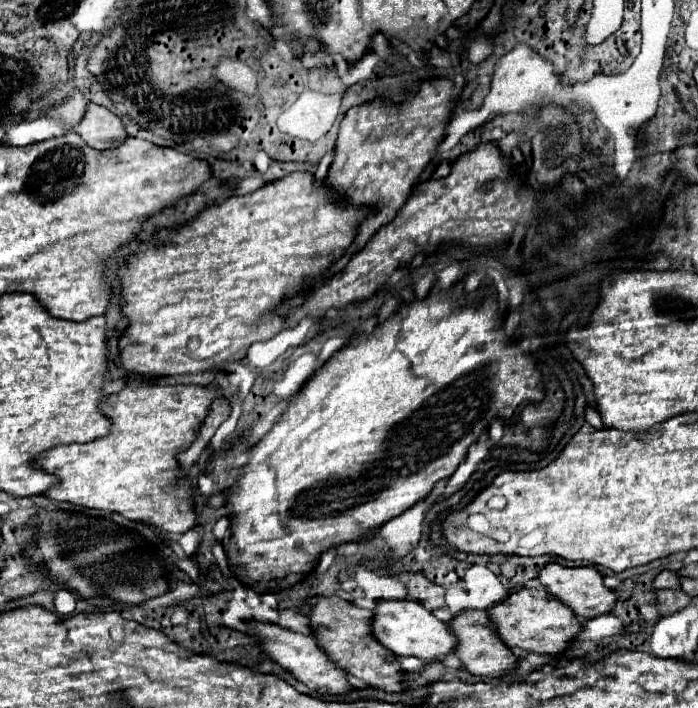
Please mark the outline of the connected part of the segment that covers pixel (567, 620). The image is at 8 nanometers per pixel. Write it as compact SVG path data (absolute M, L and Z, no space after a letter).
M521 588L519 592L509 594L507 600L489 608L489 614L501 640L509 648L521 648L525 652L547 654L553 658L561 658L581 630L581 620L569 606L565 606L553 594L535 588Z

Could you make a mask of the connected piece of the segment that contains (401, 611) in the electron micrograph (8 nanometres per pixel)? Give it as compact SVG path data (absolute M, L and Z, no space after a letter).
M413 600L377 602L373 634L395 656L415 656L425 662L439 662L443 656L453 654L457 648L457 638L451 632L449 624L437 620L427 608L423 608L423 604L413 602Z

